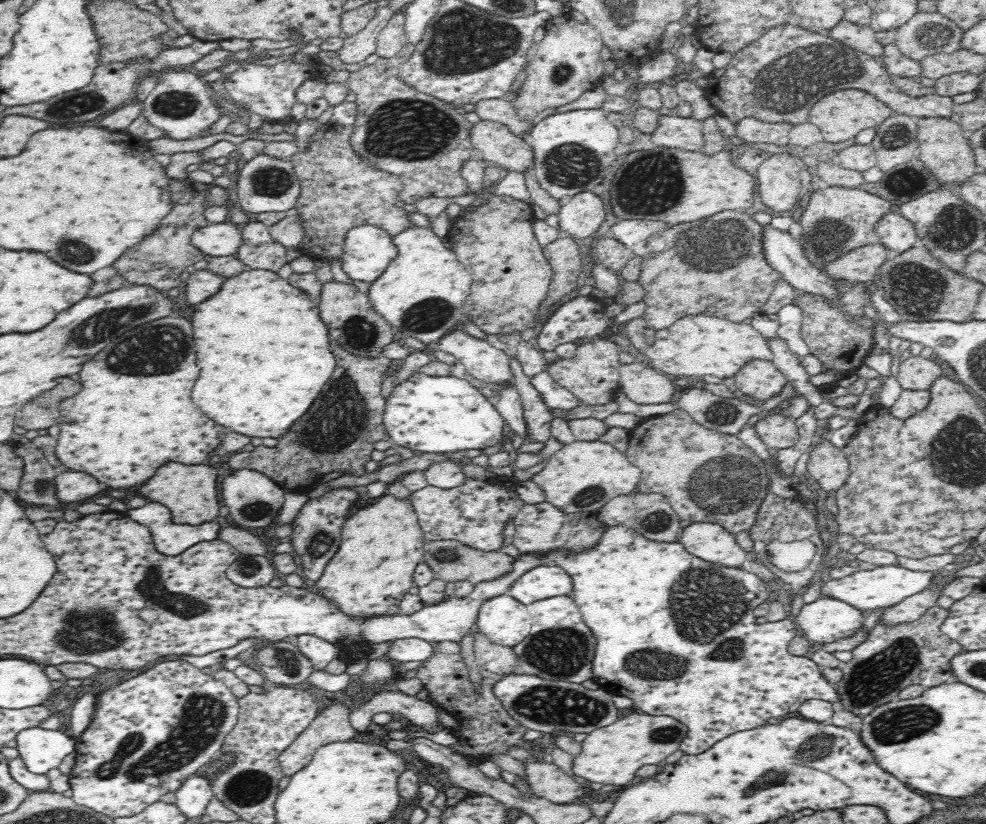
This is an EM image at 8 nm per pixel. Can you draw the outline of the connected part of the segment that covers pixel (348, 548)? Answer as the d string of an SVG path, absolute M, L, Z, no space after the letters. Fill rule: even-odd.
M389 493L379 496L373 504L352 515L343 525L341 534L336 556L330 560L322 576L316 580L318 594L332 601L340 611L350 617L366 618L396 614L404 594L408 594L408 590L413 586L414 570L420 562L423 562L426 542L410 499L398 499Z

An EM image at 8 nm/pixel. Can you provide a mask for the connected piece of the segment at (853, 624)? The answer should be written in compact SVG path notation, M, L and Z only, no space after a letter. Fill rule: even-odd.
M820 596L814 602L805 604L794 621L802 634L817 646L857 633L865 617L866 612L846 602Z

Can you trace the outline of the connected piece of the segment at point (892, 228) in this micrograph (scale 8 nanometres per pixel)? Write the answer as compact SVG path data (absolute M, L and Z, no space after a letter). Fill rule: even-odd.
M896 208L875 222L875 231L879 242L896 255L911 249L919 240L912 222L896 212Z

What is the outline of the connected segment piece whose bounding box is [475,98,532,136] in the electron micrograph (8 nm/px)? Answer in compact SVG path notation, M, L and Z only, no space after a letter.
M503 98L481 100L475 106L475 112L481 120L493 120L502 123L518 136L521 136L531 127L532 121L520 121L512 103Z

